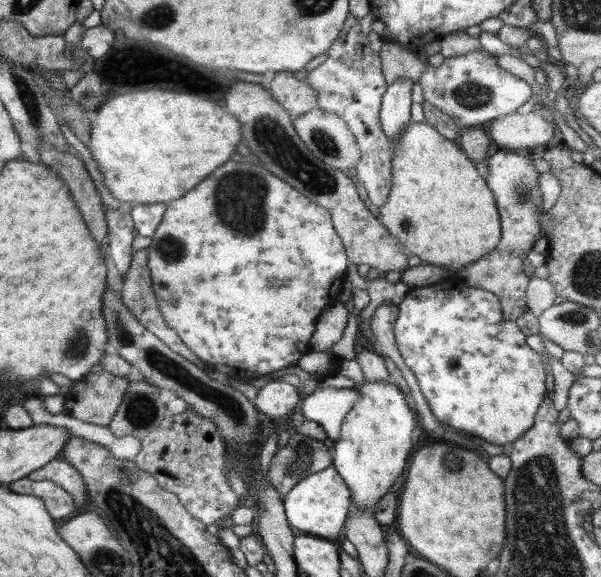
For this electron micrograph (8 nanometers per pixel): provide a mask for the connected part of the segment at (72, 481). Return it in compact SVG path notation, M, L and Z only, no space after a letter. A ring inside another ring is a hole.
M49 461L44 467L30 472L27 478L32 481L53 481L72 495L76 508L83 504L87 496L88 487L80 472L64 461Z

